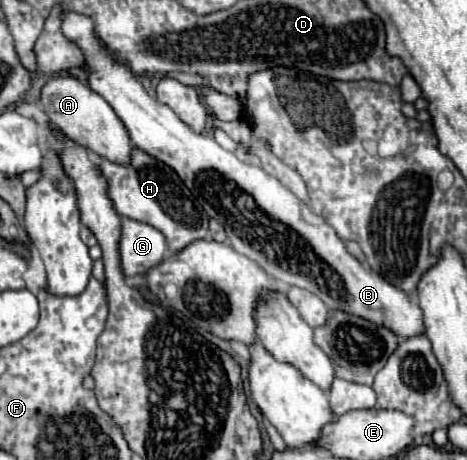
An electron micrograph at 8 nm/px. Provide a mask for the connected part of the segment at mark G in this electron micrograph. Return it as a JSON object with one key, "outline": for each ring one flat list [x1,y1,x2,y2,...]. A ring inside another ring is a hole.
{"outline":[[122,218,120,262,128,278,146,276,154,266,162,264,168,252,166,238,150,224]]}

